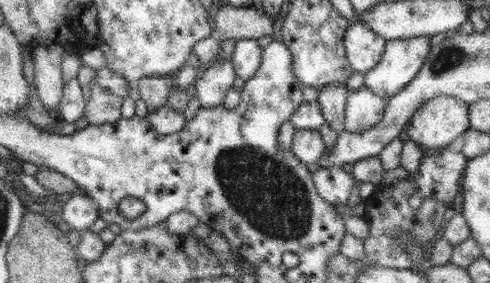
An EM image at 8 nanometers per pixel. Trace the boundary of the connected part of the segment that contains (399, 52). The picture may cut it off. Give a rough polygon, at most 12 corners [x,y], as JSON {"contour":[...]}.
{"contour":[[431,36],[389,39],[364,86],[384,100],[425,63]]}

